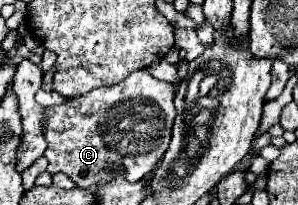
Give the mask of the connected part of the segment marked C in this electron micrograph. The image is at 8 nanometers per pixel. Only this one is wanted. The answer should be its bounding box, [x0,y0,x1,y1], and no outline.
[45,69,175,187]

